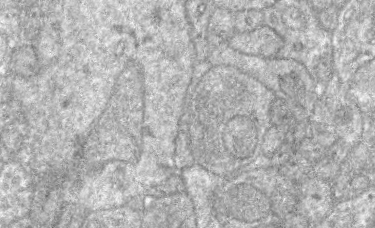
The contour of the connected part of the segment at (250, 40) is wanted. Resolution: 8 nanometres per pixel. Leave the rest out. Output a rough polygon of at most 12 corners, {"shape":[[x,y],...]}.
{"shape":[[262,25],[227,43],[243,54],[271,59],[284,41]]}

